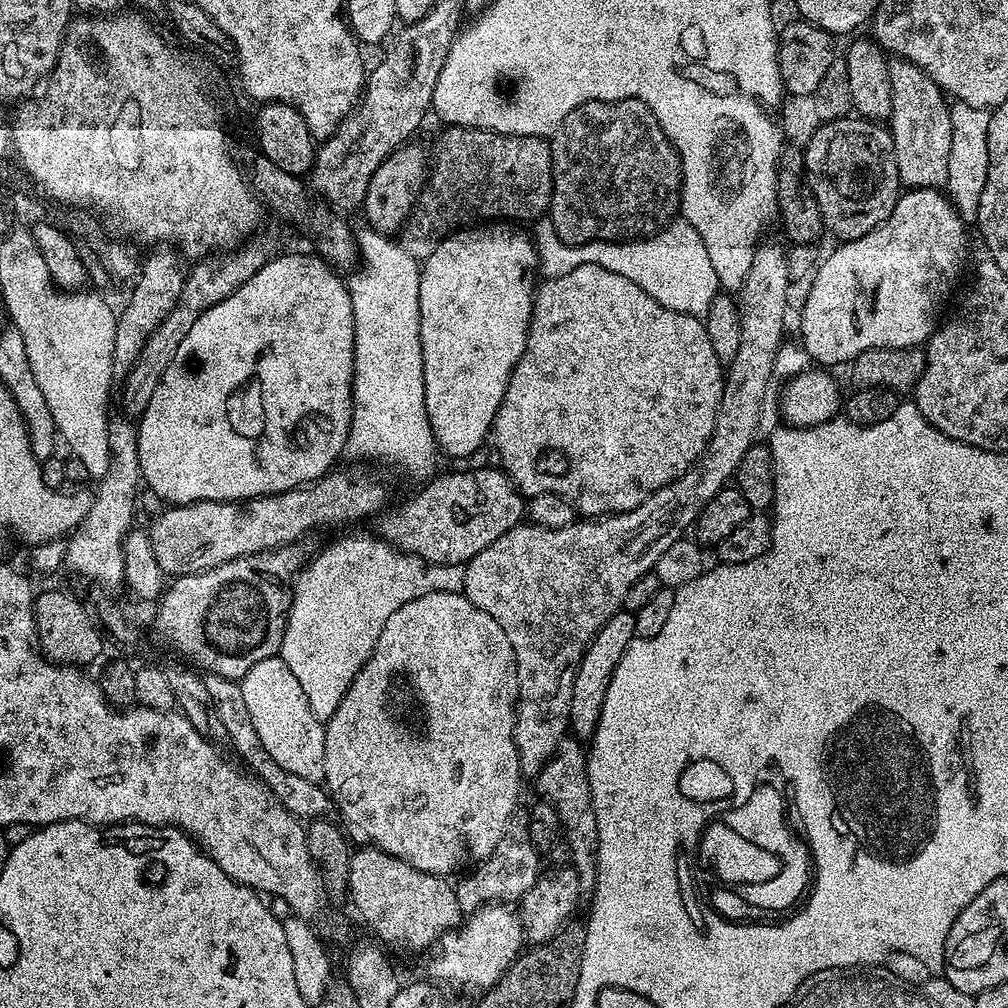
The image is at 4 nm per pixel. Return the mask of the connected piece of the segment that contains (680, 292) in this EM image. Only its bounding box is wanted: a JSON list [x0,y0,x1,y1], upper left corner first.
[536,218,721,318]

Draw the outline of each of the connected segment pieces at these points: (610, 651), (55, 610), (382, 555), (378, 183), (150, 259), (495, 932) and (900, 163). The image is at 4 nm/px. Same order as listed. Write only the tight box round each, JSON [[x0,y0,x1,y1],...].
[[568,611,637,738],[34,588,105,666],[278,535,465,722],[362,142,429,234],[114,246,186,370],[432,903,526,990],[888,58,954,190]]

